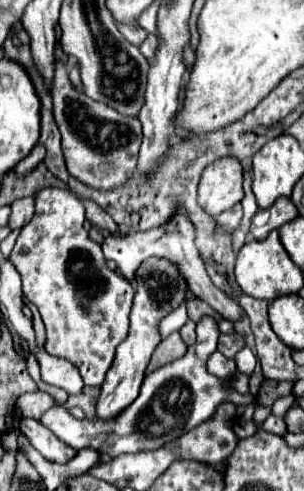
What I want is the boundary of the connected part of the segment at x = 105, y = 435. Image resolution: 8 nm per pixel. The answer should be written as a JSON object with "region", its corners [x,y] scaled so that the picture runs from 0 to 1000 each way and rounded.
{"region":[[[674,646],[648,662],[648,695],[622,707],[615,723],[536,743],[530,752],[490,760],[464,784],[457,809],[411,829],[385,849],[339,857],[339,853],[247,853],[214,829],[188,825],[161,833],[135,862],[161,870],[201,898],[220,906],[240,906],[247,914],[299,910],[319,923],[339,919],[365,931],[391,931],[398,923],[464,923],[464,919],[503,919],[556,898],[589,894],[615,878],[641,874],[655,862],[694,853],[707,833],[734,821],[799,825],[826,821],[826,804],[799,804],[773,796],[760,784],[681,756],[681,731],[714,711],[714,654],[694,646]]]}

